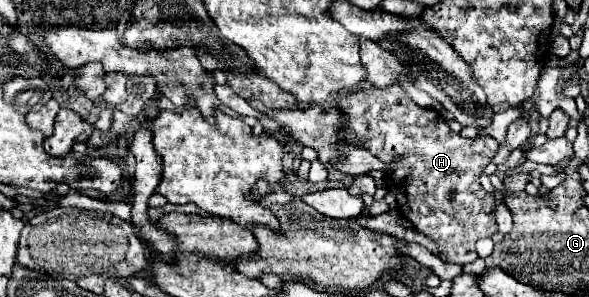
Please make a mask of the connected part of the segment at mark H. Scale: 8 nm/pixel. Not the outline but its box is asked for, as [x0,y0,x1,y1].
[336,84,498,264]

